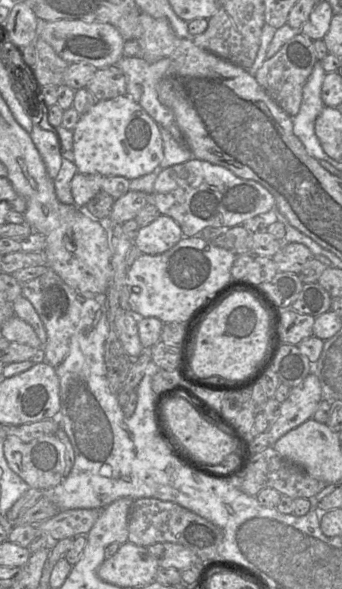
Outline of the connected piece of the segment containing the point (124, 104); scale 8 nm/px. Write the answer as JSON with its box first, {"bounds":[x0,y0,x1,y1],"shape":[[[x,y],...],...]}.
{"bounds":[73,95,163,180],"shape":[[[128,95],[96,101],[83,113],[73,132],[73,163],[81,174],[100,174],[107,176],[122,176],[128,180],[139,178],[153,172],[163,157],[163,141],[160,126],[147,112]]]}

